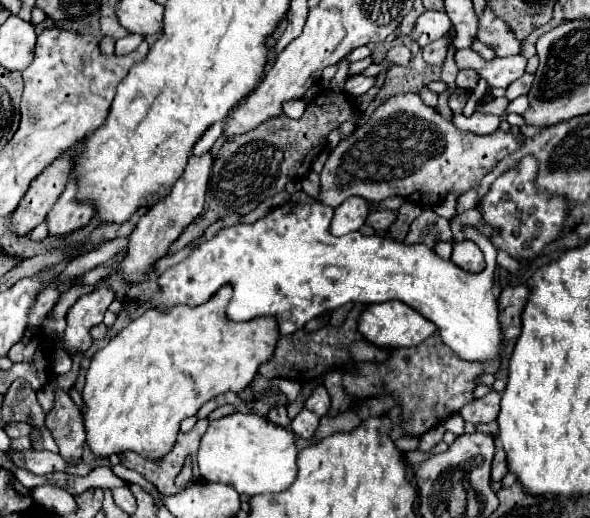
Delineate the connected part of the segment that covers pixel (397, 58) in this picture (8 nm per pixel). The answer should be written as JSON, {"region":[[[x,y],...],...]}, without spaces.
{"region":[[[397,44],[387,52],[387,62],[385,64],[395,64],[395,66],[405,66],[411,62],[411,52],[405,44]]]}

